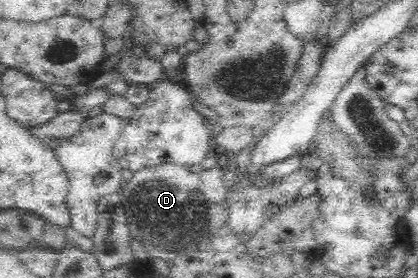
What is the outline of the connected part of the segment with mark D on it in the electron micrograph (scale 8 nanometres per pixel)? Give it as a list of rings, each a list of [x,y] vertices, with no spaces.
[[[171,163],[141,169],[131,180],[124,182],[119,193],[132,239],[140,242],[152,259],[168,262],[180,254],[193,255],[209,249],[212,237],[226,220],[226,172],[220,167],[194,170]]]

